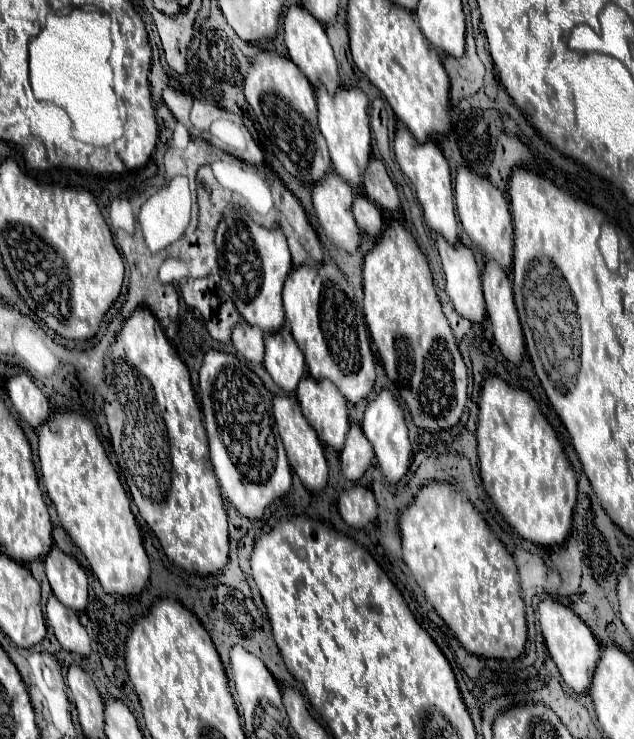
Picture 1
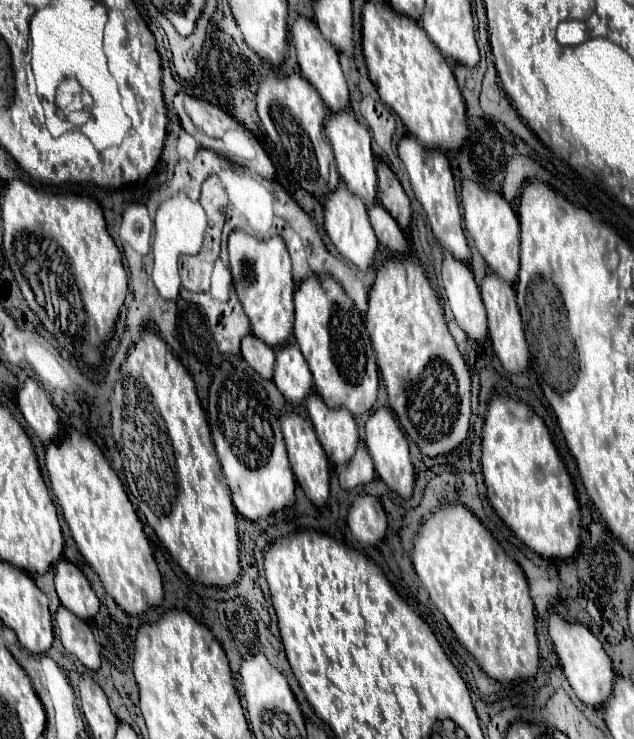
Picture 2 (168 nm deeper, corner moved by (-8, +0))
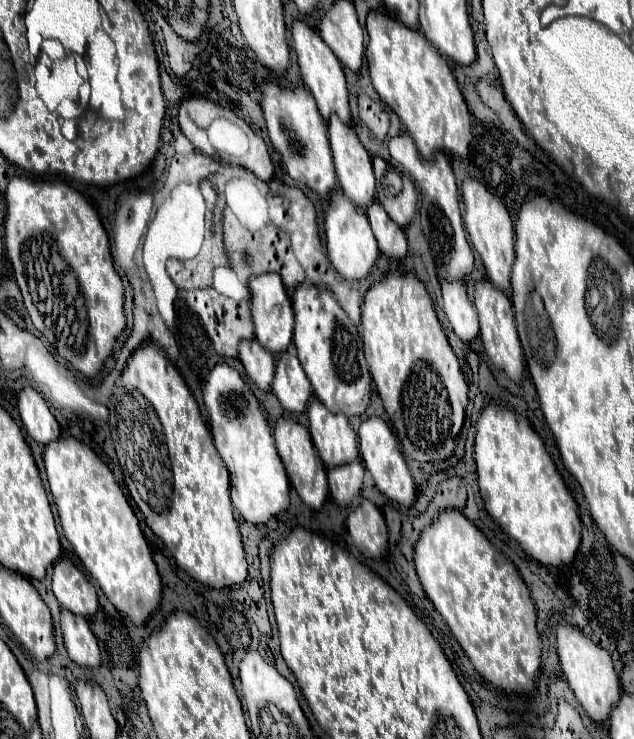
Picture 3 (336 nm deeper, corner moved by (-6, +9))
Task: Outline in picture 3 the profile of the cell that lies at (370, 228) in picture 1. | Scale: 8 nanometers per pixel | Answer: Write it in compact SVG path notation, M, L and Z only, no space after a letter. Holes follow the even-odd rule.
M371 204L365 210L369 224L373 228L373 234L377 238L379 250L387 256L387 258L395 258L401 260L407 254L407 240L405 240L405 232L387 216L387 212L381 208L381 204Z

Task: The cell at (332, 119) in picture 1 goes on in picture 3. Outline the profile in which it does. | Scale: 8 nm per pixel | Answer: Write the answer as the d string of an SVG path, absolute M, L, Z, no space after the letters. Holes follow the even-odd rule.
M335 114L329 118L329 142L335 160L335 174L339 178L343 194L355 204L355 208L365 210L369 204L375 202L375 176L371 168L371 156L361 146L357 134L349 126L345 126Z

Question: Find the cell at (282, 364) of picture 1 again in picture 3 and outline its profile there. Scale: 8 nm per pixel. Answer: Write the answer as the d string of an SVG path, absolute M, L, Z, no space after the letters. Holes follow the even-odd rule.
M293 348L279 354L275 360L275 378L271 384L271 390L279 398L281 406L287 412L299 414L307 408L307 402L313 396L309 378L303 372L303 366L297 360L297 354Z

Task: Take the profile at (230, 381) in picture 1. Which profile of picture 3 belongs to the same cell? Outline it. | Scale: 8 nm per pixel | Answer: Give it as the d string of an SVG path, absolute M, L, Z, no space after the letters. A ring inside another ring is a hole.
M217 364L205 386L203 386L203 400L209 412L211 434L221 454L231 480L231 502L239 510L245 522L255 526L267 524L269 518L277 516L279 512L289 508L289 480L283 468L283 462L277 454L273 428L267 424L267 418L253 396L251 386L227 364Z

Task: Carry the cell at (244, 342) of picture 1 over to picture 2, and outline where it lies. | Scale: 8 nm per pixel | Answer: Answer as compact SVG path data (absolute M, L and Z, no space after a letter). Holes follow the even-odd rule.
M249 333L241 341L241 355L263 379L271 379L273 365L275 365L275 353L269 345L265 345L261 339Z

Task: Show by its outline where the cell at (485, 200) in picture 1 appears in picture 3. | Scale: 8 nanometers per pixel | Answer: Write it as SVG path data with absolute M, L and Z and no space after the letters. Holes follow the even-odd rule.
M467 178L463 180L461 186L461 194L463 194L463 224L465 230L469 234L469 240L473 244L473 248L479 252L487 278L491 280L493 286L501 288L503 292L509 288L509 276L511 276L511 266L515 260L515 232L513 232L513 222L511 216L505 208L505 204L493 196L479 180L475 178Z

